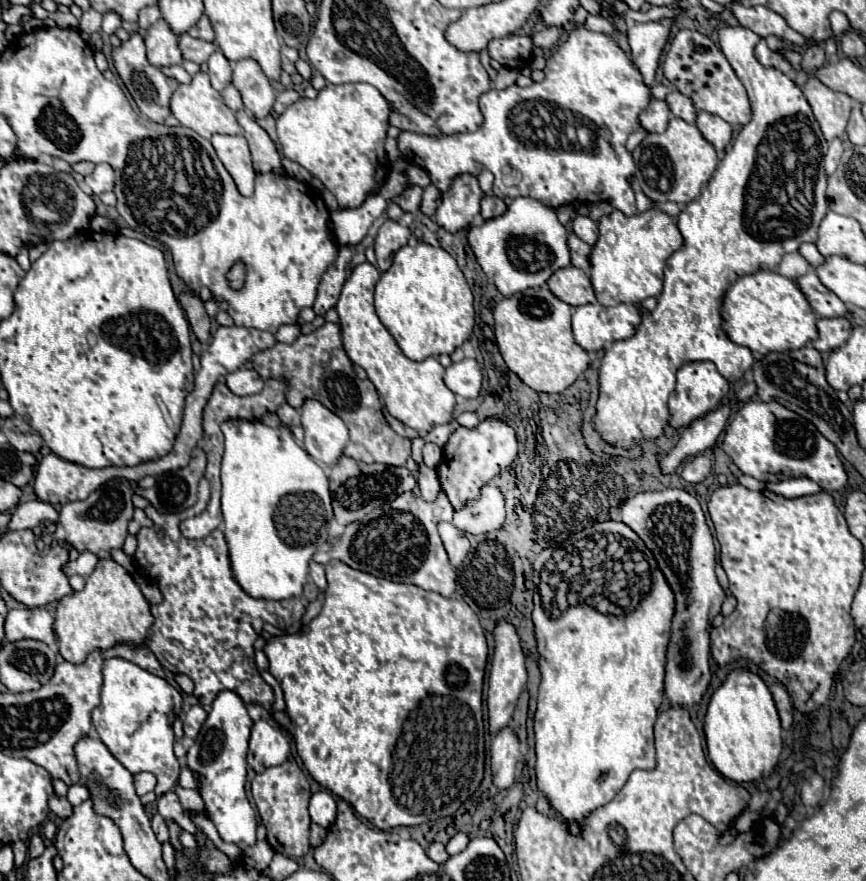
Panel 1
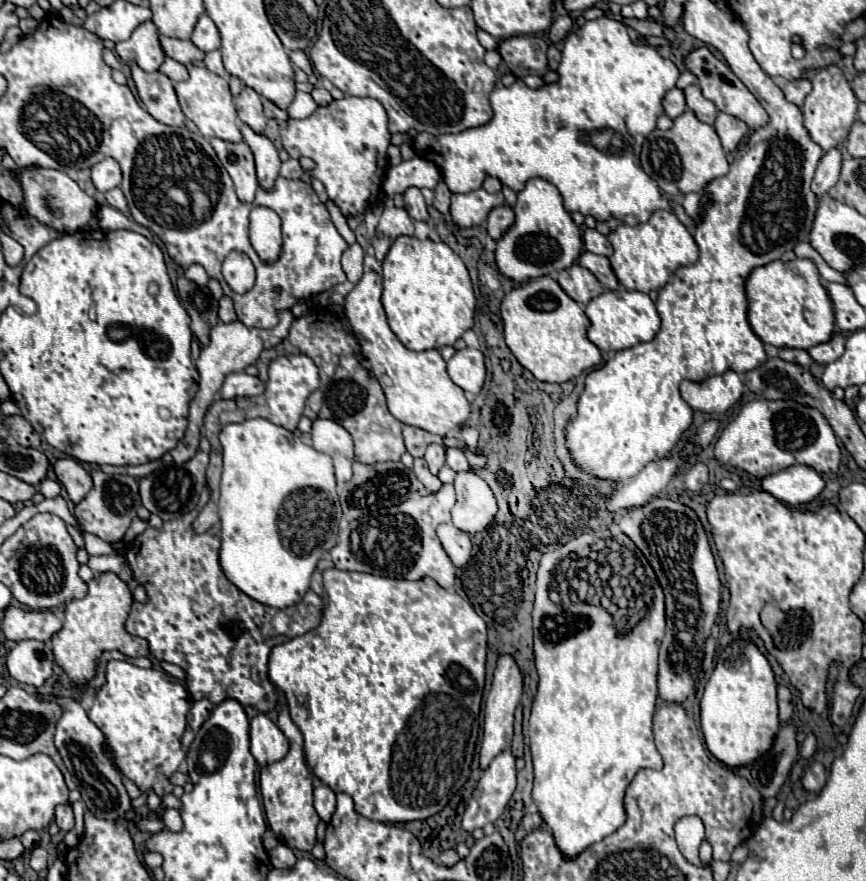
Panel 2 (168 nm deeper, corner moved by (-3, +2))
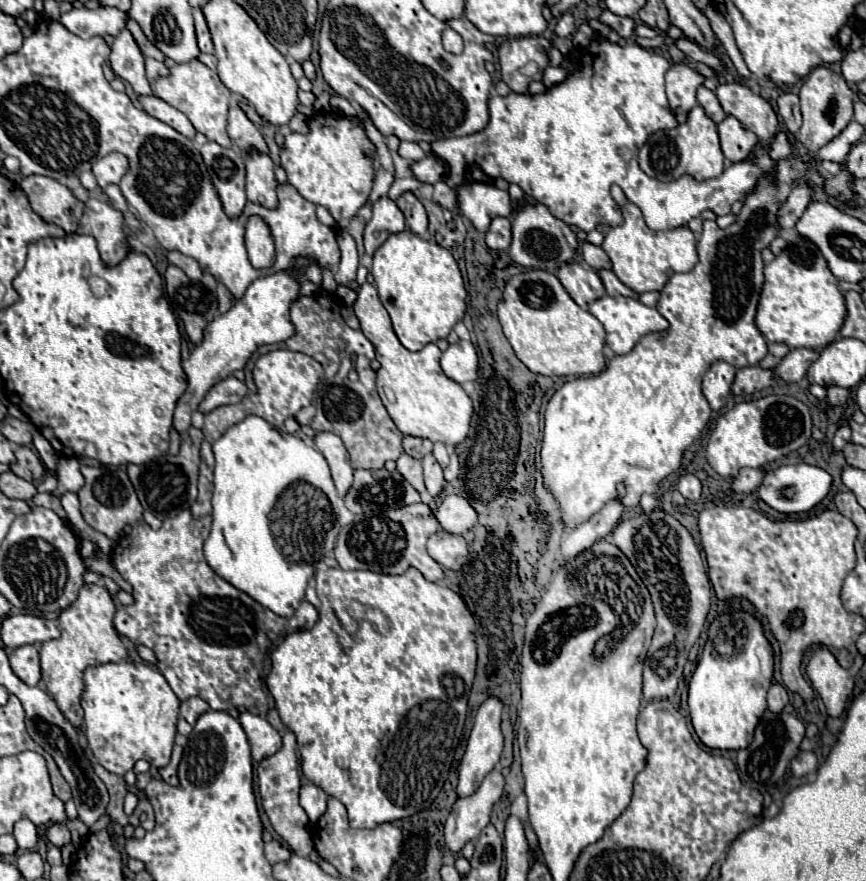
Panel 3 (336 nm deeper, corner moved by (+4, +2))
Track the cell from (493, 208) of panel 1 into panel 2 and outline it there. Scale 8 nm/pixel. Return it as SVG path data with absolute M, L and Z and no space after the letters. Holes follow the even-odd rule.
M498 206L488 216L488 234L492 240L500 240L502 234L514 224L514 212L510 206Z

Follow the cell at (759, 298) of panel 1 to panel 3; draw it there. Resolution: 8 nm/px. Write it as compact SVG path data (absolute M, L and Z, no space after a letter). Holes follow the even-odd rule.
M799 238L789 244L783 254L779 254L773 262L765 266L765 284L761 288L755 324L767 342L787 344L789 348L825 348L837 338L839 328L843 326L843 318L843 294L839 292L837 280L831 270L827 270L827 262L823 262L823 256L819 254L819 248L815 244L807 242L805 238Z

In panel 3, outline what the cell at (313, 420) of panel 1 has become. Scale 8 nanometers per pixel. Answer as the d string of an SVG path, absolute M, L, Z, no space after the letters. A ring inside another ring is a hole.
M317 432L313 442L315 442L315 448L325 456L331 468L337 492L339 496L343 496L353 482L353 468L351 468L349 454L343 440L333 432Z

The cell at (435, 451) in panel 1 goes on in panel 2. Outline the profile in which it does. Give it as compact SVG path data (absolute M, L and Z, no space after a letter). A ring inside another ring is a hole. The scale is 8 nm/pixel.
M430 444L426 454L424 454L424 460L428 462L428 468L432 474L438 474L440 468L444 466L444 448L438 446L438 444Z

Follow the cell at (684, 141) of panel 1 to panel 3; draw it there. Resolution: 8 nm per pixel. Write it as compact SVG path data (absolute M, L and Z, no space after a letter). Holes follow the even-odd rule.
M695 106L687 114L687 122L679 124L671 130L655 132L647 138L647 142L639 148L639 166L641 170L661 182L673 182L679 180L683 174L693 176L697 182L717 178L723 172L725 158L721 154L717 126L705 116L701 106Z

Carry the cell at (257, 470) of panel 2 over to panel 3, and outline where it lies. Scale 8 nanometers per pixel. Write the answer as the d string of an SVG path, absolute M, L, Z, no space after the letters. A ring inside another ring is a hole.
M247 416L243 422L231 426L225 430L225 434L213 442L213 453L215 457L214 466L214 480L213 480L213 526L211 526L211 534L209 538L205 540L205 558L207 558L207 564L223 578L227 580L229 584L233 584L237 590L249 594L255 602L259 602L261 606L269 608L271 612L279 614L279 616L293 616L299 602L305 598L305 588L307 588L307 582L309 578L313 576L315 568L313 564L317 560L321 560L325 554L329 554L335 546L335 540L337 540L337 534L339 534L339 524L335 520L335 514L333 514L333 508L331 508L331 502L329 502L329 496L327 492L335 492L335 486L333 486L333 480L331 480L331 472L329 472L329 466L327 466L327 460L325 456L313 448L313 446L307 446L301 438L297 436L291 436L291 434L283 434L279 432L275 426L271 426L269 422L265 422L263 418L259 416Z

